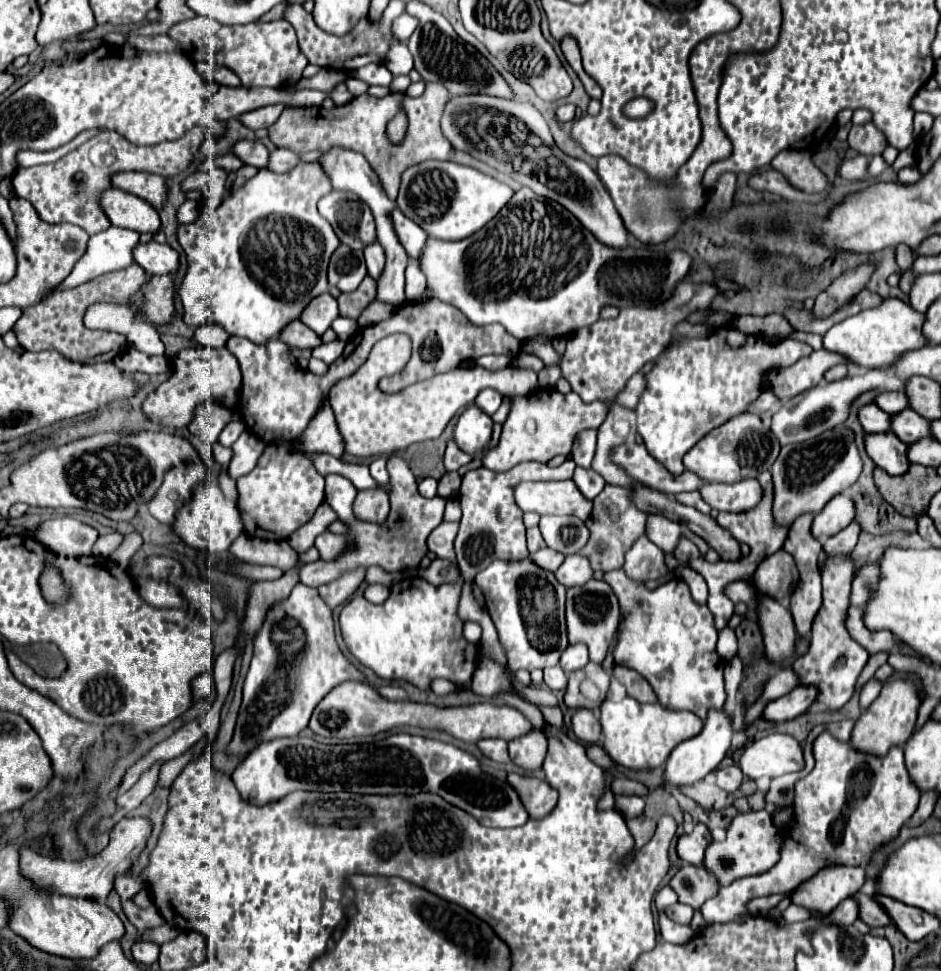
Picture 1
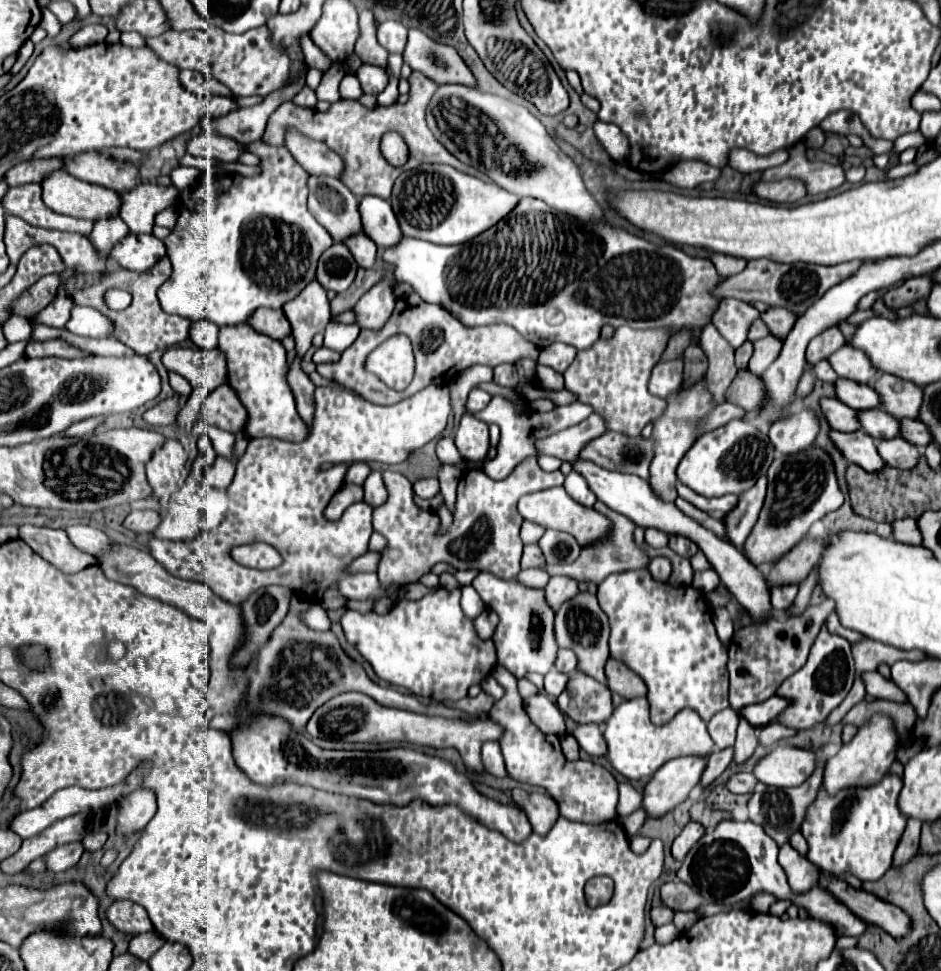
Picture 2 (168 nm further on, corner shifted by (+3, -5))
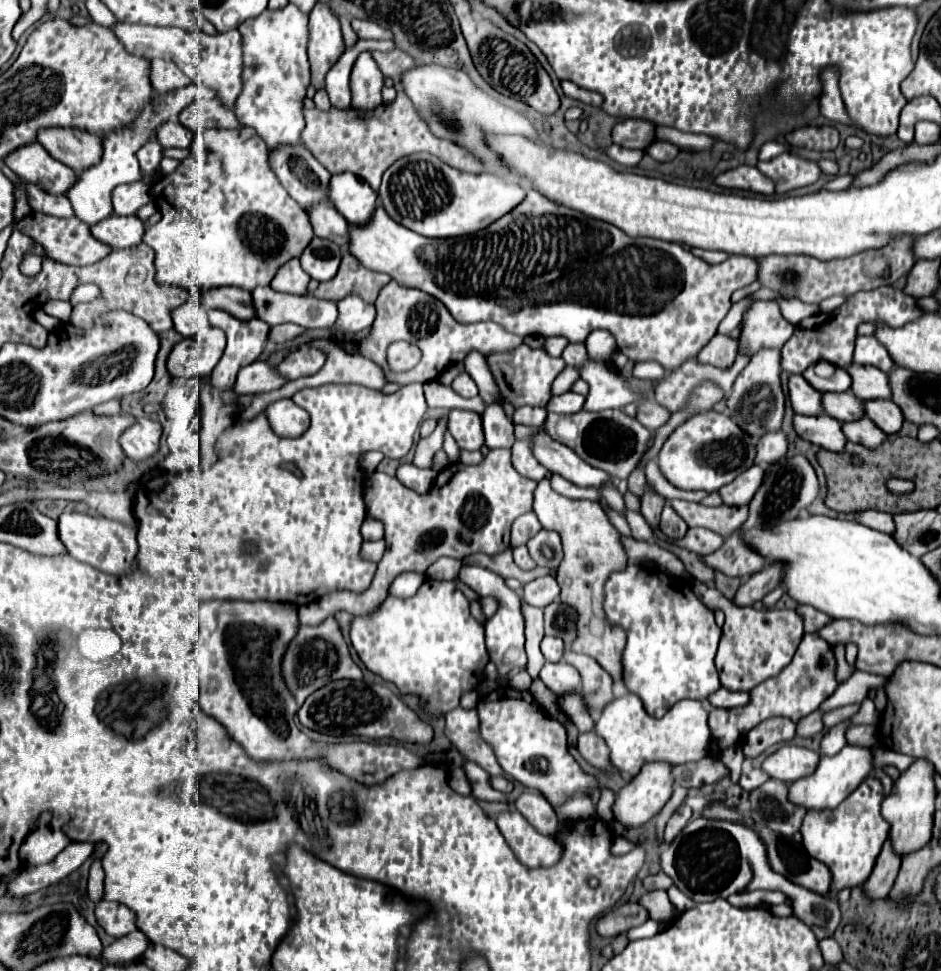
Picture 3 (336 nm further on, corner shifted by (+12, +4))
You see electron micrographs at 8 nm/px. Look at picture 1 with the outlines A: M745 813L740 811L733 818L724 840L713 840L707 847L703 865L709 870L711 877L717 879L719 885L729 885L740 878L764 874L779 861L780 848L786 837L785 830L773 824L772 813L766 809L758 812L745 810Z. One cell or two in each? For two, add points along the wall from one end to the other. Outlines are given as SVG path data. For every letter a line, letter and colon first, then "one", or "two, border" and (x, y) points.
A: one

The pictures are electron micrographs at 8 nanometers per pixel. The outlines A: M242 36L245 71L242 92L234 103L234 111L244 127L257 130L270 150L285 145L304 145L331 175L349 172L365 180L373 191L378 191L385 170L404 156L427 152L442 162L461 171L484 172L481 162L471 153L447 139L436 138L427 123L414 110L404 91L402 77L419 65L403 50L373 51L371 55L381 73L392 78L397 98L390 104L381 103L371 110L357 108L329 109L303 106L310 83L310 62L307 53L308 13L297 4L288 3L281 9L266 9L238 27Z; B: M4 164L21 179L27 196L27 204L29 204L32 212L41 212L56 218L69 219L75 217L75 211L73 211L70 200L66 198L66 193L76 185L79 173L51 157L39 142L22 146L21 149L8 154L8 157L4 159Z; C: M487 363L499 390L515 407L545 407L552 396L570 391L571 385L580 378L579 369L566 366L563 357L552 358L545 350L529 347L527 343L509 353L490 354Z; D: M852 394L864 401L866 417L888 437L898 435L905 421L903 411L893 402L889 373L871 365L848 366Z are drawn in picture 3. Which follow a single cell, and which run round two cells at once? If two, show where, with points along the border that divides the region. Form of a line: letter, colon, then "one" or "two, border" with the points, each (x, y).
A: two, border (304, 107), (301, 110), (304, 123), (301, 133), (303, 144)
B: two, border (21, 179), (34, 183), (41, 190), (65, 196)
C: two, border (566, 367), (551, 383), (550, 392), (552, 395)
D: two, border (891, 399), (877, 399), (864, 401)

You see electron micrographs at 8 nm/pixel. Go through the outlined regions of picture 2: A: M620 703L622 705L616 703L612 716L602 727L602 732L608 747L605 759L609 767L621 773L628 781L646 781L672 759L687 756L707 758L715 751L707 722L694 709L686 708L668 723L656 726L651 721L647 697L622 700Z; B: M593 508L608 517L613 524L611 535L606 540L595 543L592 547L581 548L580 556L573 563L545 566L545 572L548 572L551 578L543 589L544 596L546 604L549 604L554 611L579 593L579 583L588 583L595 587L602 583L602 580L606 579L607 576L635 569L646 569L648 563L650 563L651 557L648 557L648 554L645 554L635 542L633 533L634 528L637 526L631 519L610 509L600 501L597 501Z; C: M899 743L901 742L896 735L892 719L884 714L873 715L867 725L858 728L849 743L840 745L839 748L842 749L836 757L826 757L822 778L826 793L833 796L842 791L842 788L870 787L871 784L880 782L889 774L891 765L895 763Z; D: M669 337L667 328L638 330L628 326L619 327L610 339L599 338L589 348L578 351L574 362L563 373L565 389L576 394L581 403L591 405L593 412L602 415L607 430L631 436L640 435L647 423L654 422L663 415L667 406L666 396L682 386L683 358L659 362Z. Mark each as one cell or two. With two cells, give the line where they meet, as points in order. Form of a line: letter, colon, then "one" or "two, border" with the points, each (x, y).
A: one
B: two, border (551, 577), (554, 575), (565, 575), (573, 578), (578, 583)
C: one
D: two, border (658, 361), (651, 368), (647, 380), (647, 389), (652, 394), (665, 398)

